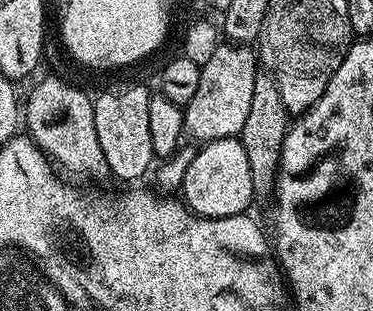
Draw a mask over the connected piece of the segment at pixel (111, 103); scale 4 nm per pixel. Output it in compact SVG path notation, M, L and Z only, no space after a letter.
M127 87L124 91L107 91L100 99L94 100L93 121L97 125L97 141L101 141L101 153L105 153L105 161L116 180L118 178L139 179L147 170L148 174L156 162L157 156L149 133L149 101L151 97L152 92L146 91L143 87Z

